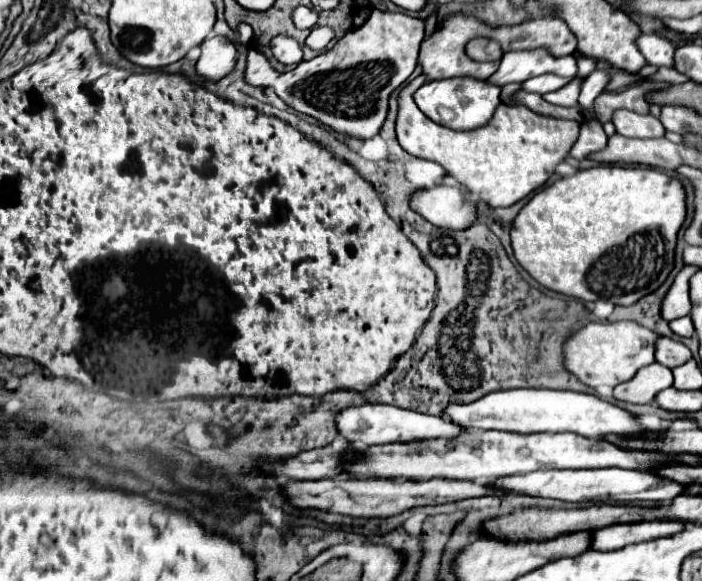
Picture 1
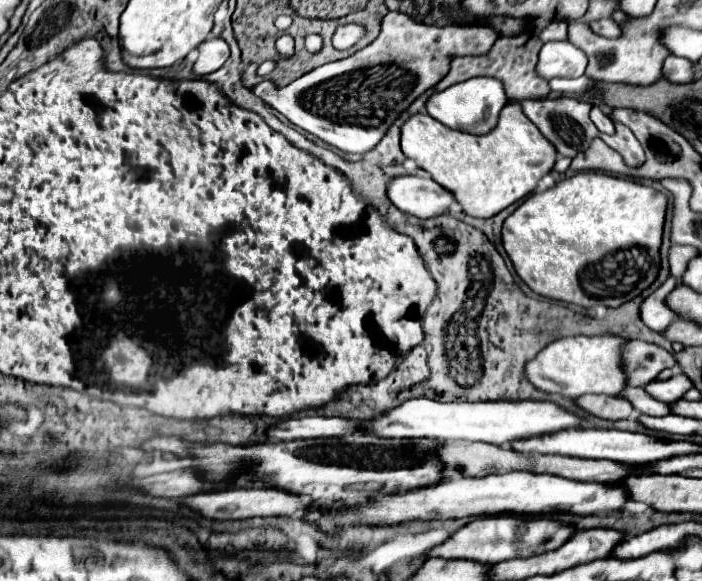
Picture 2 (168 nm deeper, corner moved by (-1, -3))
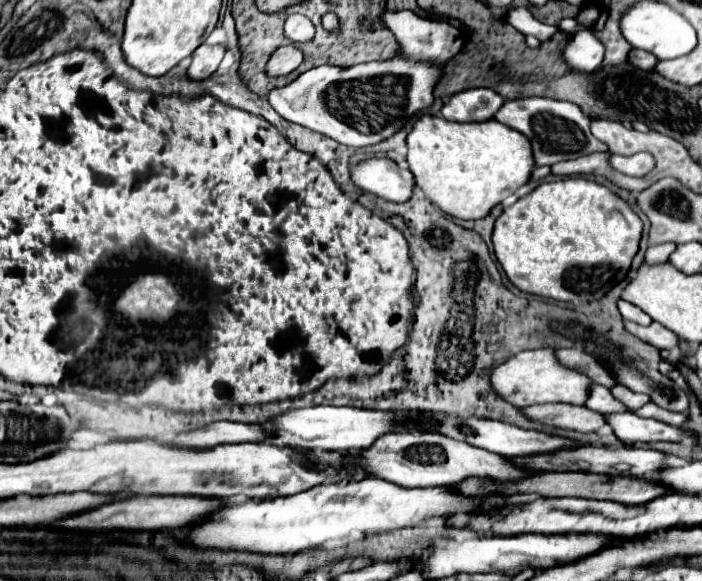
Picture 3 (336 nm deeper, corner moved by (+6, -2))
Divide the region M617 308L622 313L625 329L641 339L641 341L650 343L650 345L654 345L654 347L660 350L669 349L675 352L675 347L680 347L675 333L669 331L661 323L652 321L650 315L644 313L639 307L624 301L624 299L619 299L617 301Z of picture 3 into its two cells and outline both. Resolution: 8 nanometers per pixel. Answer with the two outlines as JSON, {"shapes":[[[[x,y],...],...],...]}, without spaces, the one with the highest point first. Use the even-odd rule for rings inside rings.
{"shapes":[[[[619,299],[619,301],[617,301],[617,308],[619,309],[619,312],[622,313],[624,320],[633,321],[641,326],[649,326],[652,323],[650,315],[644,313],[643,310],[632,305],[632,303],[624,301],[624,299]]],[[[624,320],[624,327],[641,341],[650,343],[650,345],[654,345],[660,350],[669,349],[675,352],[675,347],[680,347],[677,335],[657,321],[652,321],[649,326],[641,326],[633,321]]]]}

